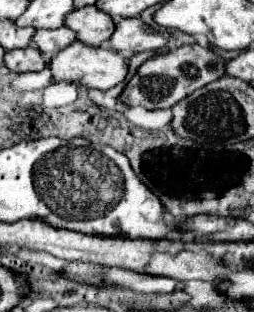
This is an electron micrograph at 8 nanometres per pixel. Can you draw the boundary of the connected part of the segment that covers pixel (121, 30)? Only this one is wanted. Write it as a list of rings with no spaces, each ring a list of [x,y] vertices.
[[[132,17],[116,21],[116,29],[108,39],[108,47],[118,53],[142,53],[162,49],[168,39],[170,35],[166,31],[144,31],[144,23],[138,17]]]

